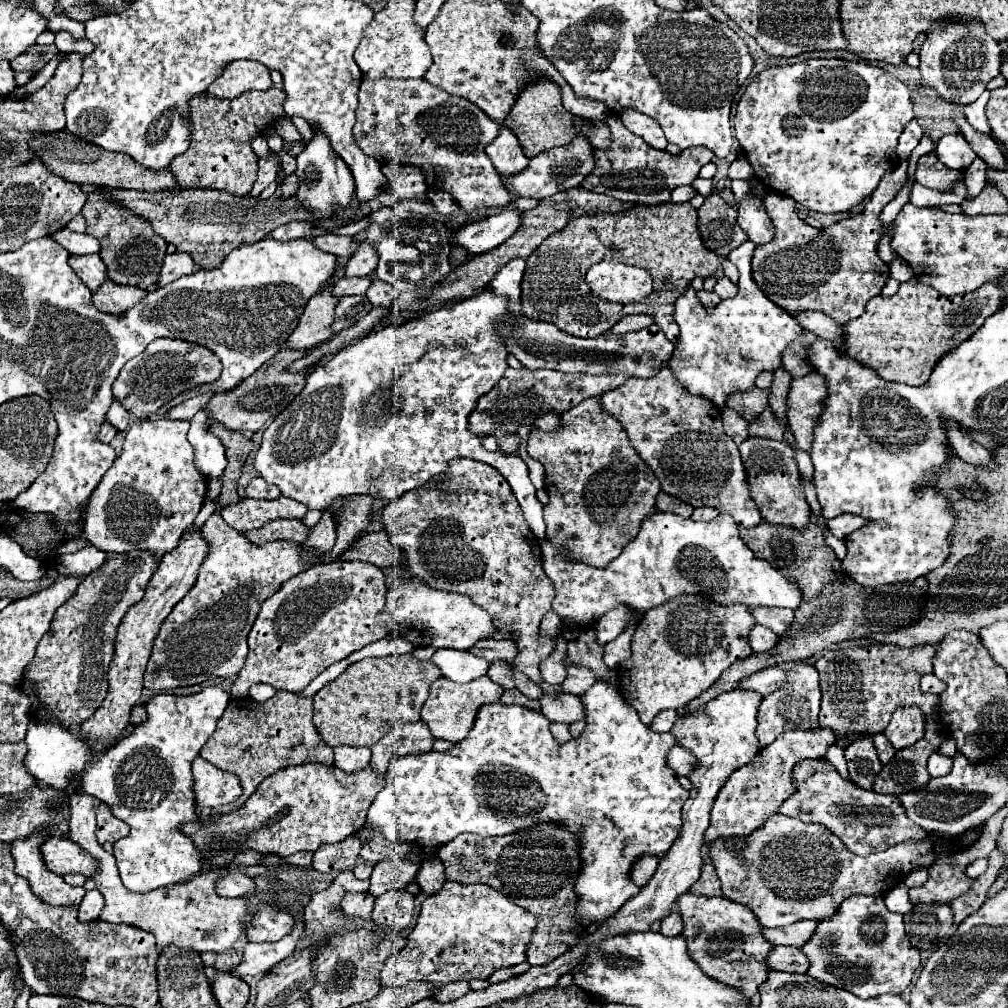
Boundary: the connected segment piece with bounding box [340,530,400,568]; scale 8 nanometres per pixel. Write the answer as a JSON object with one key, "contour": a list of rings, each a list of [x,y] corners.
{"contour":[[[384,530],[360,536],[356,544],[352,544],[340,560],[360,560],[374,566],[394,566],[400,560],[400,554],[388,544],[388,534]]]}

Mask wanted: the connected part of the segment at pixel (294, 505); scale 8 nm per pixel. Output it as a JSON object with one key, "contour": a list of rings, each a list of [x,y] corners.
{"contour":[[[280,496],[276,500],[244,498],[232,506],[222,508],[222,518],[230,528],[238,532],[248,532],[276,518],[302,518],[306,512],[308,508],[304,504],[286,496]]]}

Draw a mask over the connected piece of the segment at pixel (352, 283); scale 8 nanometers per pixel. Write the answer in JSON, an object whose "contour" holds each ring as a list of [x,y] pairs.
{"contour":[[[340,278],[332,284],[332,292],[334,296],[342,298],[342,296],[352,296],[352,294],[366,294],[366,290],[370,288],[370,278]]]}

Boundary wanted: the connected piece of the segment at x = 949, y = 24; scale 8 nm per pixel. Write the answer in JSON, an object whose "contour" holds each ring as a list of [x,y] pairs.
{"contour":[[[942,18],[932,22],[932,26],[926,30],[926,42],[918,52],[918,68],[924,80],[938,92],[942,100],[952,104],[972,104],[986,90],[988,80],[1000,74],[1002,48],[1004,46],[986,32],[980,18]]]}

